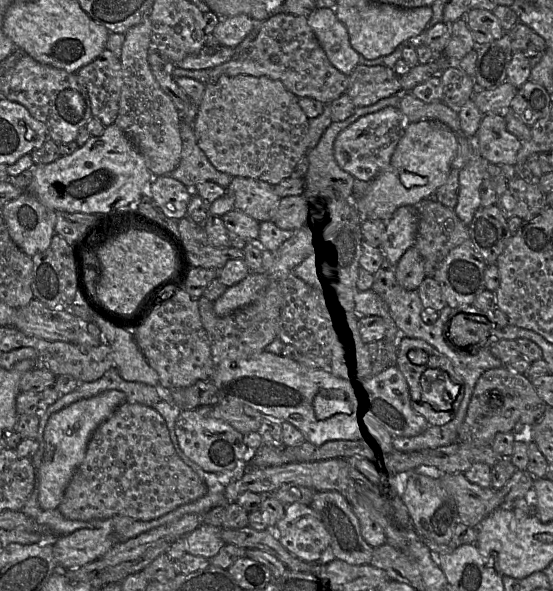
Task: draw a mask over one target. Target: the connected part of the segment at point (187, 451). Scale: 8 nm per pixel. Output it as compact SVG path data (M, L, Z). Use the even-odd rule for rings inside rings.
M199 406L197 409L193 409L193 410L181 410L179 417L175 424L175 434L176 434L180 449L190 460L192 460L194 463L199 465L204 471L210 472L210 473L215 473L221 477L224 477L225 482L228 483L228 482L231 482L232 480L240 478L248 470L248 463L251 459L251 452L255 451L255 450L250 449L246 445L245 440L244 440L245 437L241 432L237 431L235 428L233 428L227 422L211 416L211 407L212 406Z

